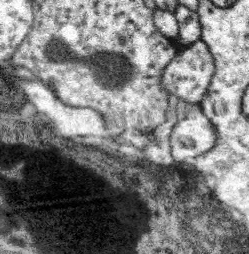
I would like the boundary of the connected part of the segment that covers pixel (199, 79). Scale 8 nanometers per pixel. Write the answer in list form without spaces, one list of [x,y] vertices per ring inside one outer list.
[[[201,37],[188,44],[183,44],[181,40],[175,40],[174,54],[161,70],[158,83],[167,95],[177,97],[179,101],[183,101],[188,105],[191,105],[191,103],[200,104],[209,91],[213,75],[215,75],[215,60]]]

